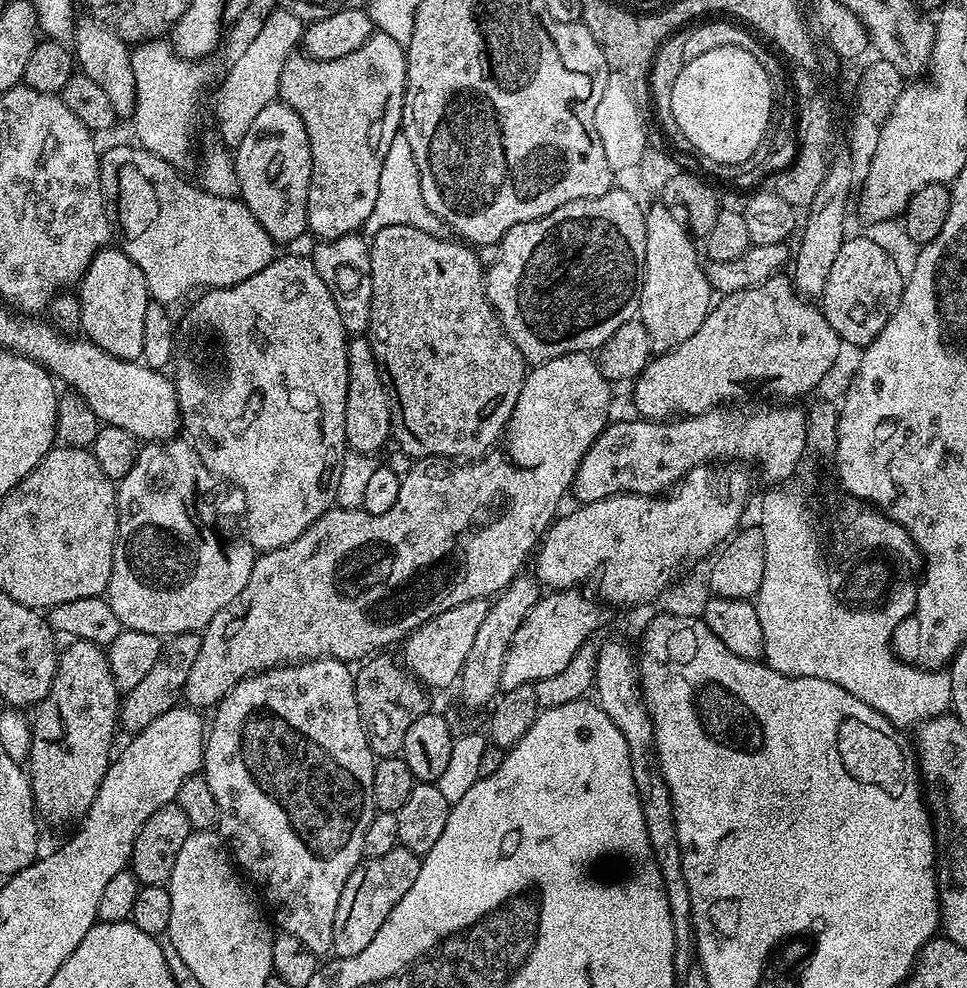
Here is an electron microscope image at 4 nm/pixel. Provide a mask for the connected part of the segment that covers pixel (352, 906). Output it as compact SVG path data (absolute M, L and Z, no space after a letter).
M401 846L386 850L386 854L378 854L378 858L361 859L350 878L346 878L346 886L342 886L342 898L338 898L338 910L334 910L333 957L342 960L354 958L354 954L362 954L362 950L370 946L374 934L382 930L382 922L386 922L390 910L394 910L394 906L402 902L406 890L418 882L420 862L421 857Z

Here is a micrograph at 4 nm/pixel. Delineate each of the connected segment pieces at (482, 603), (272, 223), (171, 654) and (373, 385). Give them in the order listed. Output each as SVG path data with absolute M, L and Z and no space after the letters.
M487 599L462 602L462 606L454 606L438 614L433 620L426 621L403 641L404 667L429 689L444 688L447 684L455 685L466 662L466 654L470 654L470 646L474 646L478 626L482 626L482 620L486 618L489 607Z
M273 102L259 111L258 118L246 130L245 137L234 148L234 161L239 184L239 199L258 218L258 222L270 234L270 238L277 242L296 240L300 235L308 232L308 191L312 177L312 155L310 142L306 134L306 126L302 118L290 105L283 102Z
M182 632L171 637L161 647L158 662L154 662L154 666L143 676L142 682L138 682L134 690L123 693L118 705L118 724L123 731L125 728L128 734L140 732L150 726L150 722L162 718L162 714L177 707L186 686L186 678L190 676L190 666L194 666L198 658L200 638L200 632Z
M352 338L348 341L348 389L346 390L346 438L348 439L347 447L358 454L376 454L376 451L383 446L384 443L389 443L392 434L392 407L388 401L388 392L384 388L384 380L380 376L378 370L378 362L374 358L374 350L372 344L366 338Z

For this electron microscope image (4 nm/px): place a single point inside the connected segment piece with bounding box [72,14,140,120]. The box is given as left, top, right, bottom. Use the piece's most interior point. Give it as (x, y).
(100, 53)

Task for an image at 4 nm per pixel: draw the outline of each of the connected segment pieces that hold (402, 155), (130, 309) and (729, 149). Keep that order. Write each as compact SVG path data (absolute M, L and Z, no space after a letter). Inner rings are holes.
M397 134L394 142L390 142L390 150L386 150L386 162L382 162L382 178L378 178L378 199L374 202L374 210L370 210L366 228L370 230L369 233L375 234L386 226L414 226L435 236L441 235L446 228L444 221L436 217L430 206L426 206L426 198L422 198L418 162L414 162L410 142L406 142L402 134Z
M105 246L90 262L78 285L80 328L83 335L120 360L142 357L143 323L150 302L148 283L140 267L119 247ZM80 291L80 292L79 292Z
M722 46L706 50L706 54L698 54L698 58L685 63L682 74L674 81L674 91L670 93L670 110L674 110L674 122L678 122L678 130L686 134L691 151L701 152L713 165L741 164L758 150L758 144L766 134L774 111L772 94L771 78L762 70L758 58L741 48Z

